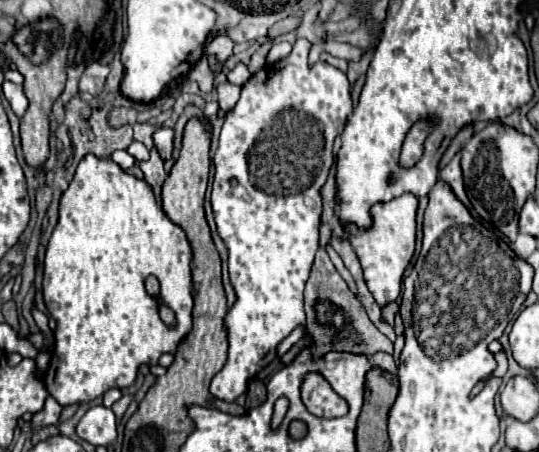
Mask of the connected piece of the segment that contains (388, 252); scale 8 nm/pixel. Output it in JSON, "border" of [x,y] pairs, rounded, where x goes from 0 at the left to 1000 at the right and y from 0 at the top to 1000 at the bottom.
{"border":[[[746,431],[724,449],[694,454],[690,462],[694,507],[664,515],[660,507],[646,502],[649,538],[668,569],[683,639],[705,679],[724,666],[735,666],[735,657],[742,653],[746,608],[768,564],[768,542],[772,542],[772,462],[776,462],[776,440],[768,431]]]}

